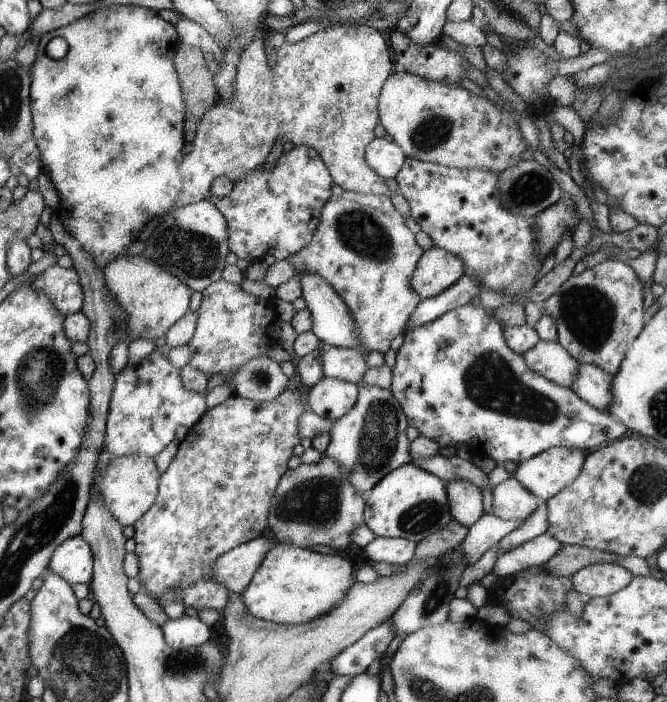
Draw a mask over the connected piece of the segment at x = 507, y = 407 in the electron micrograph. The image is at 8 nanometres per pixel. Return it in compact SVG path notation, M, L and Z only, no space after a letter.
M465 303L404 333L402 344L395 352L395 363L390 369L391 383L389 391L401 405L408 426L413 426L413 428L417 429L419 435L434 440L440 447L453 446L453 448L457 449L458 445L464 445L469 454L471 454L471 458L477 462L485 458L490 458L493 463L502 463L511 460L511 462L515 464L527 460L555 445L590 452L615 439L623 438L625 434L629 434L626 426L619 419L615 419L609 414L591 408L591 406L584 400L581 400L571 389L557 386L555 383L543 378L540 374L533 372L525 364L523 355L513 352L505 344L502 337L502 329L499 321L493 316L493 313L489 309L483 308L480 305L475 306L470 303Z

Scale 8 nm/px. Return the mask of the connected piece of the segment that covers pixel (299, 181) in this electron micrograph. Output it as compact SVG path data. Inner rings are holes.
M295 145L290 150L283 151L269 170L259 165L242 179L234 180L232 189L226 195L216 197L207 192L204 198L211 201L226 220L230 252L250 263L264 256L286 259L290 254L301 250L311 240L320 210L331 195L332 185L331 175L317 151L310 146Z

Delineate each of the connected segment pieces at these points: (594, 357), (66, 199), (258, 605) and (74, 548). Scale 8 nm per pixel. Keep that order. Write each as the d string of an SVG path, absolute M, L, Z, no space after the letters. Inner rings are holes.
M605 259L577 276L570 275L554 294L538 305L542 315L549 315L555 321L560 345L578 363L595 365L612 377L619 370L627 347L643 328L642 284L635 272L621 261Z
M111 5L109 7L97 7L95 10L92 10L90 13L84 14L83 16L80 16L79 18L76 18L75 20L72 20L69 24L60 26L59 28L50 30L49 32L46 32L43 34L43 36L40 36L38 38L38 43L36 45L36 53L35 53L35 59L30 67L30 87L29 87L29 106L30 106L30 113L31 113L31 120L32 120L32 136L36 140L36 146L38 150L40 151L40 164L39 166L46 167L44 170L48 176L49 180L53 183L53 186L58 194L58 209L57 209L57 216L58 219L62 222L62 225L64 226L64 229L80 244L80 247L84 250L85 254L87 254L87 257L89 258L95 258L95 264L99 268L105 264L103 260L113 260L117 254L121 254L121 252L125 252L125 248L131 244L131 242L138 240L138 234L143 228L143 224L147 224L153 216L161 216L162 214L165 214L165 212L168 212L171 208L171 206L174 205L175 202L175 193L178 193L179 186L181 184L181 174L180 174L180 162L182 159L181 154L181 148L183 148L184 138L183 138L183 119L184 119L184 100L182 97L182 92L179 86L179 81L177 78L177 73L175 72L172 58L175 54L175 51L177 50L177 47L179 46L179 36L177 36L177 33L175 33L175 26L168 21L163 20L161 16L157 13L156 9L150 9L147 7L138 7L137 5ZM59 36L59 38L63 38L67 44L67 51L65 55L60 59L51 59L50 57L47 57L45 54L45 45L49 40L51 40L52 37ZM53 100L59 100L59 104L55 106L53 104Z
M276 543L267 551L240 595L253 617L272 623L298 625L327 614L345 598L354 582L351 564L339 554L321 554L307 547Z
M79 534L65 539L52 552L47 569L58 574L70 585L89 584L92 575L92 552Z

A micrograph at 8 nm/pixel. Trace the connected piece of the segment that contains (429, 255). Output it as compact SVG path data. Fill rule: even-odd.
M433 246L421 253L408 282L422 301L451 286L463 273L459 257Z

